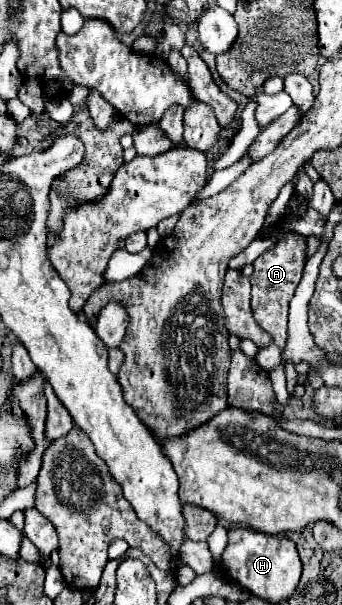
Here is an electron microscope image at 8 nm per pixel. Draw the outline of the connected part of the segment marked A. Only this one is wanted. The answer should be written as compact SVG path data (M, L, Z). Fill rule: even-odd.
M283 233L281 241L273 249L269 249L261 257L257 257L253 263L253 275L251 275L253 317L255 317L257 325L273 337L273 343L279 345L279 349L283 349L283 343L287 337L289 299L293 297L293 293L299 285L299 279L303 275L303 267L305 267L305 259L307 259L305 245L307 245L305 237L295 235L295 233Z

